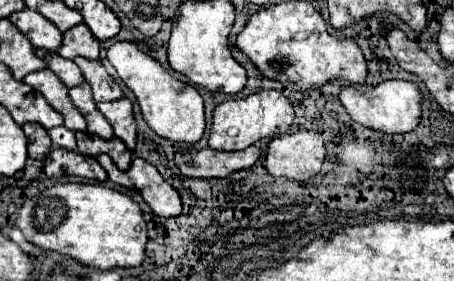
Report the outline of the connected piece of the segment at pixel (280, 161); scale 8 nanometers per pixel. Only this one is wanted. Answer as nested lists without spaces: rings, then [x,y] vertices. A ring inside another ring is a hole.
[[[298,131],[270,141],[266,169],[272,177],[308,181],[320,173],[324,155],[326,149],[318,131]]]

